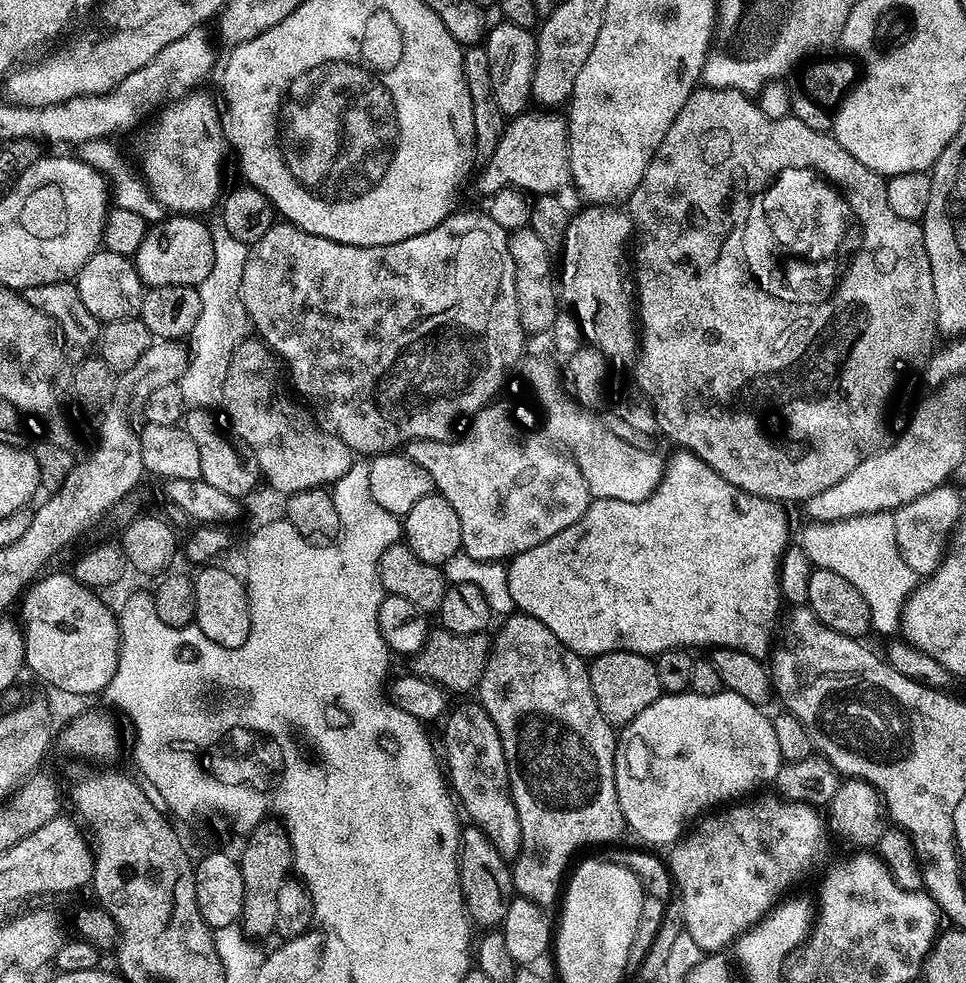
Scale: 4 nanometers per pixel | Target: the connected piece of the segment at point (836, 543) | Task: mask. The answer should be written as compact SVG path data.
M888 510L859 514L857 516L847 516L844 520L829 520L827 522L816 522L811 525L812 529L804 536L802 547L811 556L813 565L826 570L834 570L834 574L842 574L862 598L866 598L866 606L870 606L870 618L872 628L880 632L896 632L900 625L900 611L909 593L918 583L918 577L910 566L902 558L900 548L896 545L894 538L893 513Z

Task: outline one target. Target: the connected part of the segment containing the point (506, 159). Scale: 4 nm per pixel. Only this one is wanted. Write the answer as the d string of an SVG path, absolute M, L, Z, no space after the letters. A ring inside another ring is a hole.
M556 110L525 111L523 114L511 117L504 125L504 133L498 142L498 150L483 165L484 173L476 180L476 188L480 192L493 194L503 188L519 189L524 194L556 194L563 184L569 183L568 174L568 121Z

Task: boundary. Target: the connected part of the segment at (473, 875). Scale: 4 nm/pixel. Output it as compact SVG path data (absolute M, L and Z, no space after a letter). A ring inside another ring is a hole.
M475 826L465 827L460 834L460 893L468 919L473 925L481 924L484 930L496 930L503 925L508 903L514 899L509 861L502 859Z

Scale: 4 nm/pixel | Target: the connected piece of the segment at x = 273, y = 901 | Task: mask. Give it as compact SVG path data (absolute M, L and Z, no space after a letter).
M276 818L259 821L247 836L248 841L245 842L244 849L238 852L244 883L244 909L238 924L239 927L244 927L246 935L252 936L248 938L260 938L256 936L268 936L276 932L278 890L294 868L292 843L287 828Z

